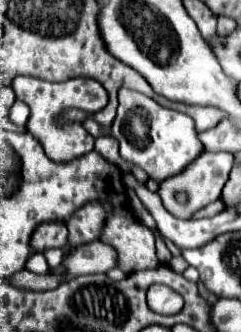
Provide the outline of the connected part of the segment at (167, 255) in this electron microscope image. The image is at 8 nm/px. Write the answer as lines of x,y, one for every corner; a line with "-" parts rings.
154,230
153,234
156,240
157,258
162,263
167,263
172,258
172,254
163,241
160,232
158,230

